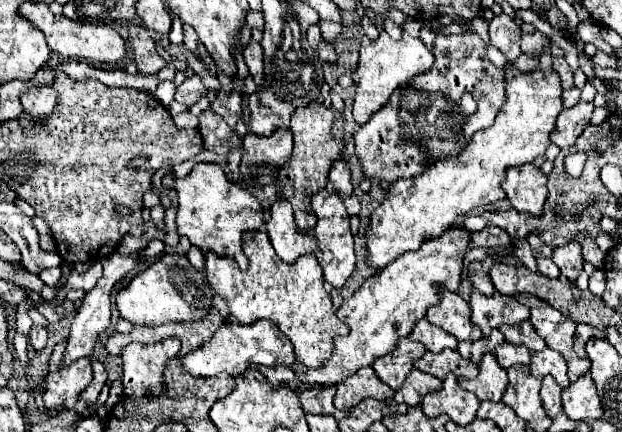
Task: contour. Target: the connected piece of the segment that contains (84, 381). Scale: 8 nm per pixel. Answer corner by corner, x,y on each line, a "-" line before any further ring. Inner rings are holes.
89,358
75,360
69,368
47,376
47,390
43,394
47,410
61,410
79,398
79,394
93,380
93,368

